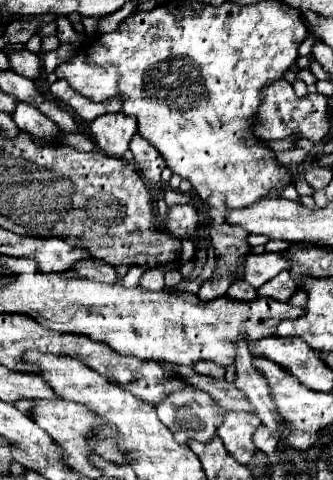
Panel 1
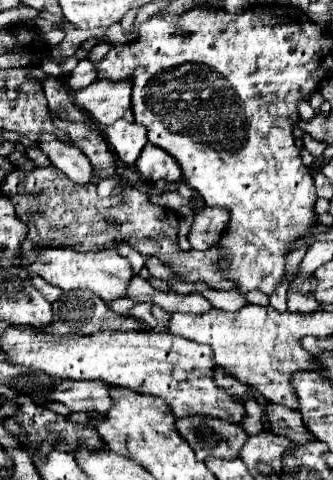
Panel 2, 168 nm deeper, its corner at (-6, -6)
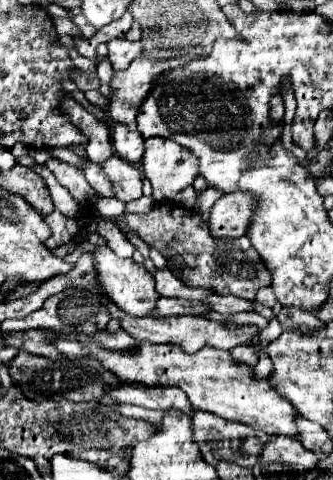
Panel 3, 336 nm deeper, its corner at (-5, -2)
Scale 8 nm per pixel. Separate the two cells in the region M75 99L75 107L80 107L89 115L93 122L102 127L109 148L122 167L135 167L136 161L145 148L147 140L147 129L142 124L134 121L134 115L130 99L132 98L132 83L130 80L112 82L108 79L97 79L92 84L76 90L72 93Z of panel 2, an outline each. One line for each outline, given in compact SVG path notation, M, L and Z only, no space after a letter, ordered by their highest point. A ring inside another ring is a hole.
M97 79L92 84L72 93L75 107L80 107L100 127L109 127L118 119L134 121L130 99L132 83L130 80L112 82Z
M118 119L109 127L102 128L102 134L122 167L135 167L148 142L146 127L136 121Z

